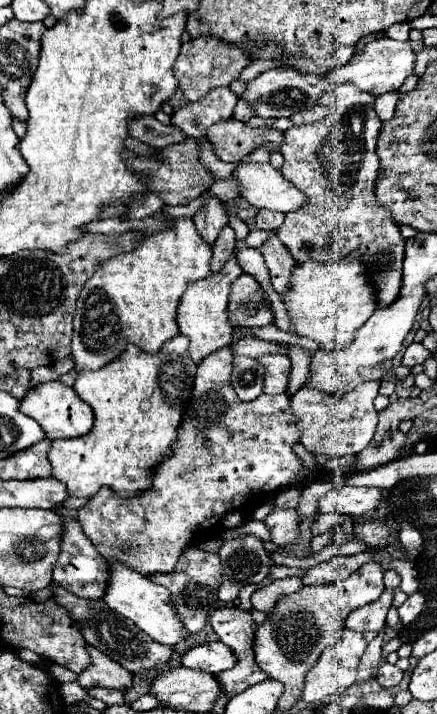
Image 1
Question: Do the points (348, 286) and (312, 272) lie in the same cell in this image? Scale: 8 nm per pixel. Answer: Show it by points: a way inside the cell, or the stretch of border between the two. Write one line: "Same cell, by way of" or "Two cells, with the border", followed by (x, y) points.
Same cell, by way of (327, 288)

